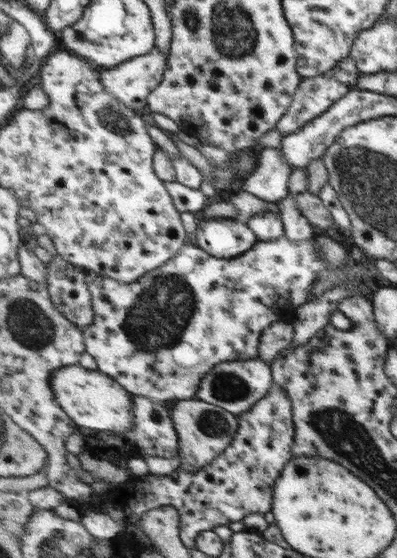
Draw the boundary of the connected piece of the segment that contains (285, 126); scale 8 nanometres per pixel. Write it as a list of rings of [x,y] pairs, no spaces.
[[[351,57],[340,61],[338,67],[334,68],[334,71],[330,71],[330,73],[314,78],[303,77],[301,86],[298,87],[297,94],[294,95],[293,104],[282,117],[276,129],[282,132],[284,136],[300,131],[311,120],[324,115],[337,100],[344,98],[349,92],[356,90],[358,88],[359,77],[358,66],[356,65],[356,61]]]

